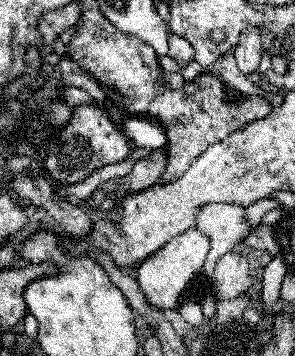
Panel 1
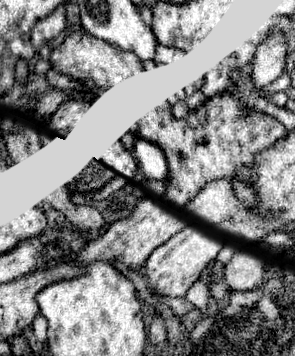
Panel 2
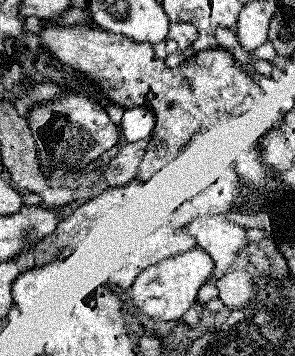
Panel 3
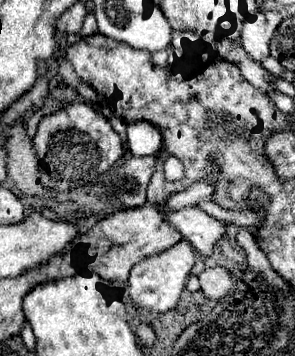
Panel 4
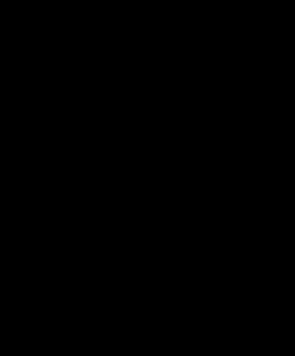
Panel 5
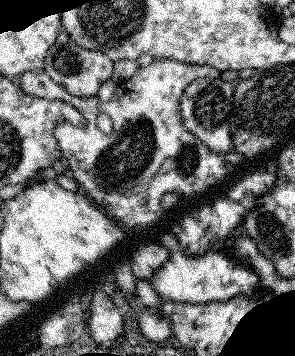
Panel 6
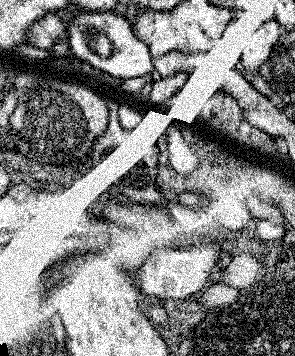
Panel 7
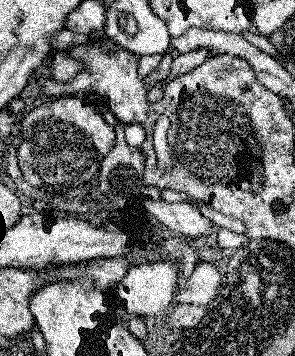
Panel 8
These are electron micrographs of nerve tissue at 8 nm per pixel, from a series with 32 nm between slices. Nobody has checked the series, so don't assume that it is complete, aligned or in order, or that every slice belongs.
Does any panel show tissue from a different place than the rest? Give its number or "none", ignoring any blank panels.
6

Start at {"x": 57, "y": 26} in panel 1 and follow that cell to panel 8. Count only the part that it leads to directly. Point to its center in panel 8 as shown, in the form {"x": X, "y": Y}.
{"x": 91, "y": 18}

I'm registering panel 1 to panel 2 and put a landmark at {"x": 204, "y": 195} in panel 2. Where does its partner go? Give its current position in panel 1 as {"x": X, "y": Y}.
{"x": 205, "y": 159}

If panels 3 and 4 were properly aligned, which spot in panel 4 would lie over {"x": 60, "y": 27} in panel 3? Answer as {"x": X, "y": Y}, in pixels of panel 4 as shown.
{"x": 78, "y": 40}

